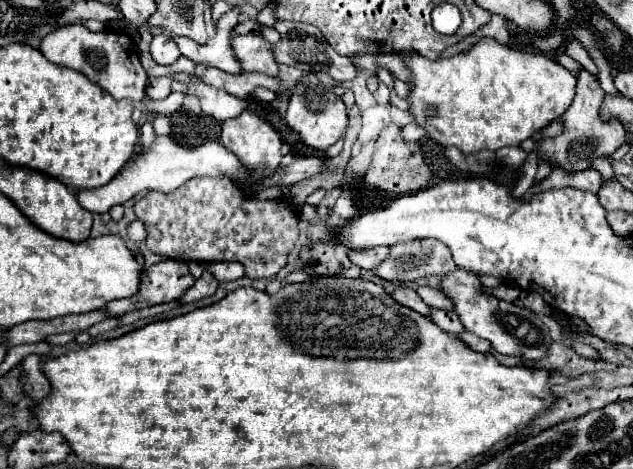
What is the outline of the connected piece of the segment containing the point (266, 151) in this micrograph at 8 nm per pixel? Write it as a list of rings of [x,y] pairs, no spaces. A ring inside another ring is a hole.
[[[244,111],[244,113],[240,113],[236,119],[224,121],[224,123],[222,123],[220,141],[222,141],[222,145],[224,145],[226,149],[230,149],[232,153],[236,153],[238,159],[240,159],[250,171],[256,171],[258,177],[268,177],[268,175],[272,175],[272,171],[280,165],[280,159],[282,159],[280,147],[282,147],[283,141],[279,132],[274,131],[273,126],[267,120],[252,111]]]

